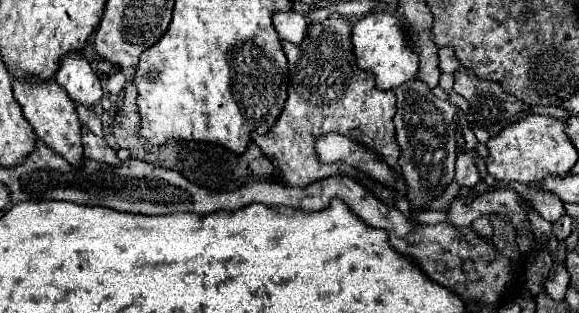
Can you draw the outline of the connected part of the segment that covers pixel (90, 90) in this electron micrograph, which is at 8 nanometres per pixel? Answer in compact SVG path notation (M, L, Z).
M83 53L65 55L61 59L61 67L55 75L55 81L67 91L71 101L81 103L85 107L91 107L103 95L101 81L93 73L93 69L91 69L89 61L83 57Z

